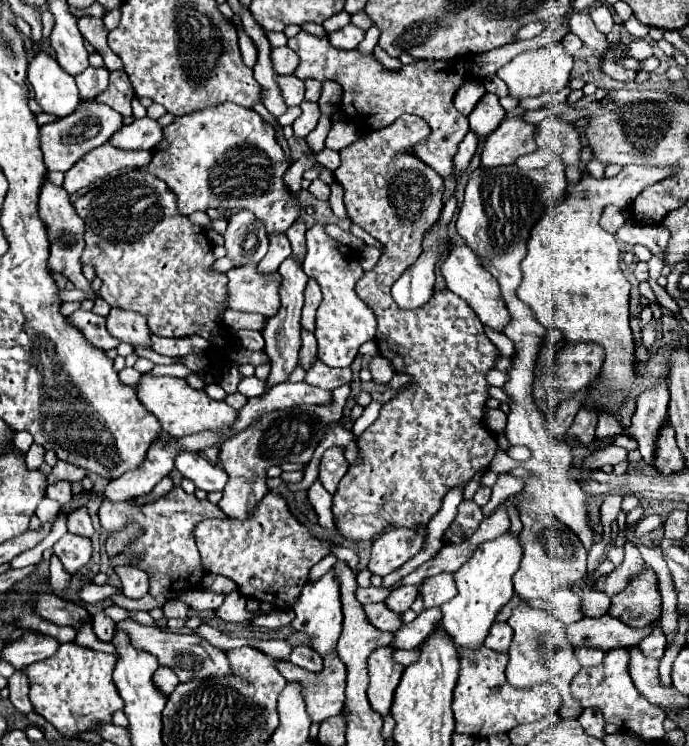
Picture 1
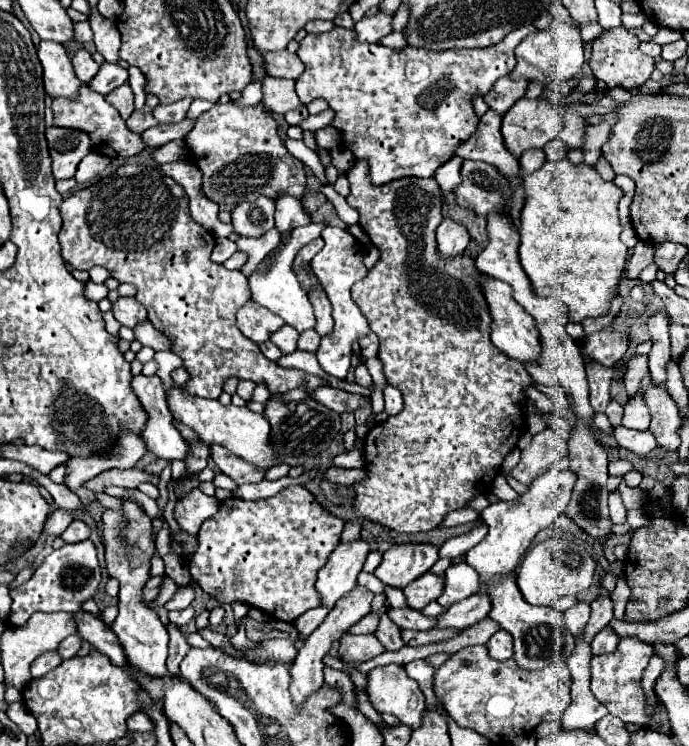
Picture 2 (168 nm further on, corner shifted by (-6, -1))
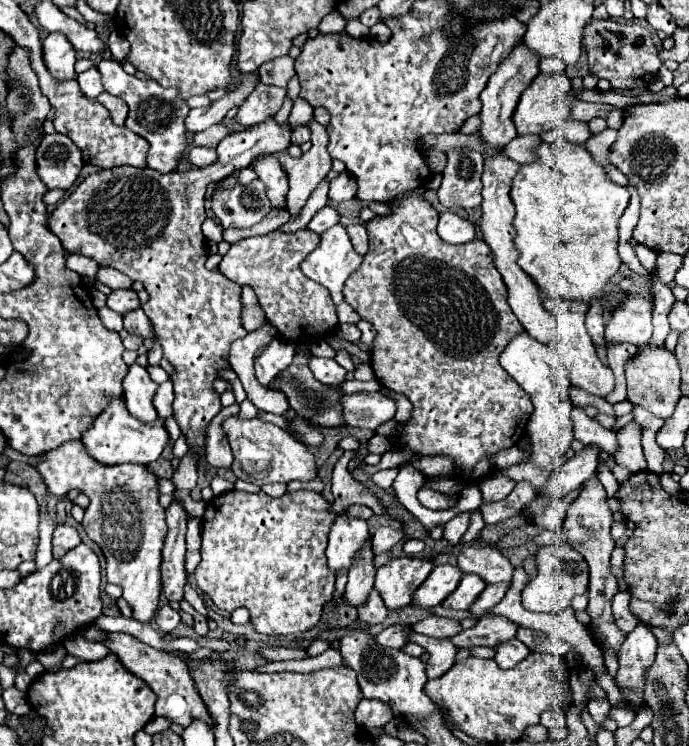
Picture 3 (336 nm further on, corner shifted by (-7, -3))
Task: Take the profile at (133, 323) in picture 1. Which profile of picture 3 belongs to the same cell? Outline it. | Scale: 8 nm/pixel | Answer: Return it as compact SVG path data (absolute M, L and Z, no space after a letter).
M114 290L110 296L108 296L108 308L118 312L120 316L140 308L140 298L134 290Z

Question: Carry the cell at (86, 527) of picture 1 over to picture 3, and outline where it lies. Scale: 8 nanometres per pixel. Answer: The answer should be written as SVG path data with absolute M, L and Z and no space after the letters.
M66 524L58 526L58 528L54 530L54 534L52 534L52 544L54 544L54 546L62 546L62 548L66 548L66 550L76 548L80 542L82 542L82 538L80 538L80 534L76 532L76 528L66 526Z

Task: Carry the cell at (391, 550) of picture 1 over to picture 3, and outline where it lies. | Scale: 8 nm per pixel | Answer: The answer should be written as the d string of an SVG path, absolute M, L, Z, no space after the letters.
M390 558L388 564L378 568L374 588L380 592L388 610L404 608L412 602L412 592L426 580L432 568L432 560L426 558Z

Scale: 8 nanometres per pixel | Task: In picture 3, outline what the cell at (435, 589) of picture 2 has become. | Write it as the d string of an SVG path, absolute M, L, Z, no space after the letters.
M450 564L434 566L430 576L414 592L412 604L422 608L432 608L442 604L444 598L454 592L456 584L460 582L460 576L462 576L462 570L458 566L450 566Z

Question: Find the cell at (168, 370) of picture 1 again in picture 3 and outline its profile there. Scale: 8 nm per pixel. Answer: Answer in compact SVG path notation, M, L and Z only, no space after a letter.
M132 364L126 378L122 380L122 388L124 388L126 408L136 420L140 420L144 424L152 424L152 422L160 420L160 416L152 404L158 384L150 380L146 368Z

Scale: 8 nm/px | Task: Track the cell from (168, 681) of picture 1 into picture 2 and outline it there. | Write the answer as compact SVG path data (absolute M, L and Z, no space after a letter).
M167 624L167 630L169 630L169 658L167 658L167 670L171 674L179 674L179 664L181 660L185 658L187 654L187 648L191 648L187 644L187 640L183 638L181 630L175 628L175 624Z

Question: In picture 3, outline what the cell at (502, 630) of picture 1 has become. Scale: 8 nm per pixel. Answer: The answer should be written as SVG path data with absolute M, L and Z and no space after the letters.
M512 638L512 640L506 640L506 642L502 642L502 644L496 646L494 660L496 660L496 664L500 668L512 668L520 660L524 660L524 656L528 656L528 654L530 654L528 648L520 640Z

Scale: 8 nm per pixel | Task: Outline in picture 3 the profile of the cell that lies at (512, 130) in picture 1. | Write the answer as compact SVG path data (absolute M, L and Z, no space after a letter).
M538 74L536 80L522 92L516 112L512 116L518 136L524 136L524 134L538 134L540 136L542 132L564 128L564 122L570 118L570 108L566 106L566 96L568 96L570 88L572 88L572 84L566 74L558 74L558 76Z

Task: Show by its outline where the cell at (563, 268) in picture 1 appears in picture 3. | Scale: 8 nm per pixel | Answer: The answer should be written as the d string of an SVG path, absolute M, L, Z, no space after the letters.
M562 138L552 146L542 142L538 148L538 158L520 168L512 182L512 200L516 204L514 248L518 250L518 266L548 296L560 296L564 300L584 304L600 298L606 284L622 264L618 256L618 220L628 206L628 190L606 178L584 144L570 144L566 138Z

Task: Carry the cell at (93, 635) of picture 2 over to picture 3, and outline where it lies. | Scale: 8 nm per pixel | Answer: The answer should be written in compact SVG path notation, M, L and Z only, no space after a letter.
M108 632L104 638L104 646L108 646L108 650L118 656L120 664L130 674L144 680L152 688L152 692L156 692L158 700L156 700L154 716L164 716L170 722L180 724L182 728L192 724L192 720L202 720L212 728L212 716L210 716L208 708L204 708L204 702L200 700L200 694L196 692L196 684L194 684L184 660L180 660L178 656L168 654L164 650L156 650L124 632Z

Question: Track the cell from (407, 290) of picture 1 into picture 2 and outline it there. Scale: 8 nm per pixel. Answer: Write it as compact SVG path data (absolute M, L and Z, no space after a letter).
M443 218L443 222L437 226L437 244L443 256L461 254L469 244L469 232L459 222Z

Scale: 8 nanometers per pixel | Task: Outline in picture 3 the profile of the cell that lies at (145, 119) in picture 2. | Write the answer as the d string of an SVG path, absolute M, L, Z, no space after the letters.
M102 60L98 64L98 70L102 74L102 86L104 92L120 96L130 106L130 122L126 122L126 128L140 134L150 142L148 150L148 168L158 172L172 172L176 164L186 154L186 132L184 132L184 116L190 112L184 100L176 96L174 88L160 88L154 80L138 80L136 76L130 76L124 72L122 64L114 60Z

